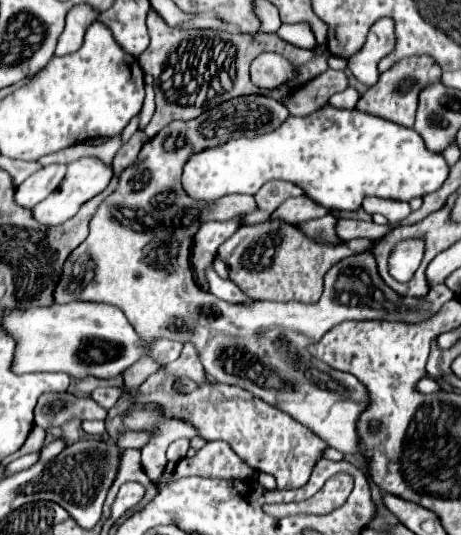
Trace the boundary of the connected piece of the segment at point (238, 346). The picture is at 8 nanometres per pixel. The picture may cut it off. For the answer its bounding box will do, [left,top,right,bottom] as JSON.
[52,113,428,455]

